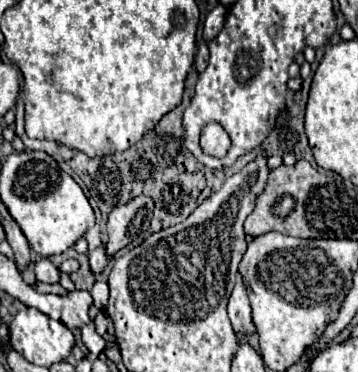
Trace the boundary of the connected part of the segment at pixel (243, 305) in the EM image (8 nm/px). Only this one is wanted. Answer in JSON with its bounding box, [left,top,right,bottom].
[228,276,256,336]

